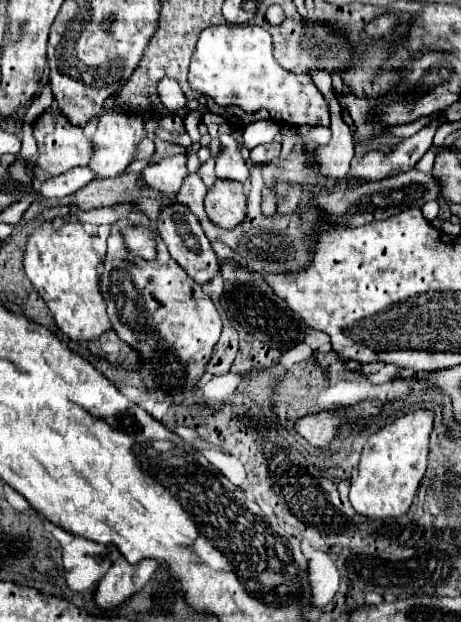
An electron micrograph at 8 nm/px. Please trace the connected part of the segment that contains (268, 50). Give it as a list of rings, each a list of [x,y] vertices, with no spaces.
[[[218,25],[202,31],[192,55],[188,83],[214,103],[236,105],[247,113],[268,109],[272,119],[292,127],[330,125],[328,105],[310,75],[296,75],[278,65],[272,55],[272,37],[256,25]]]

